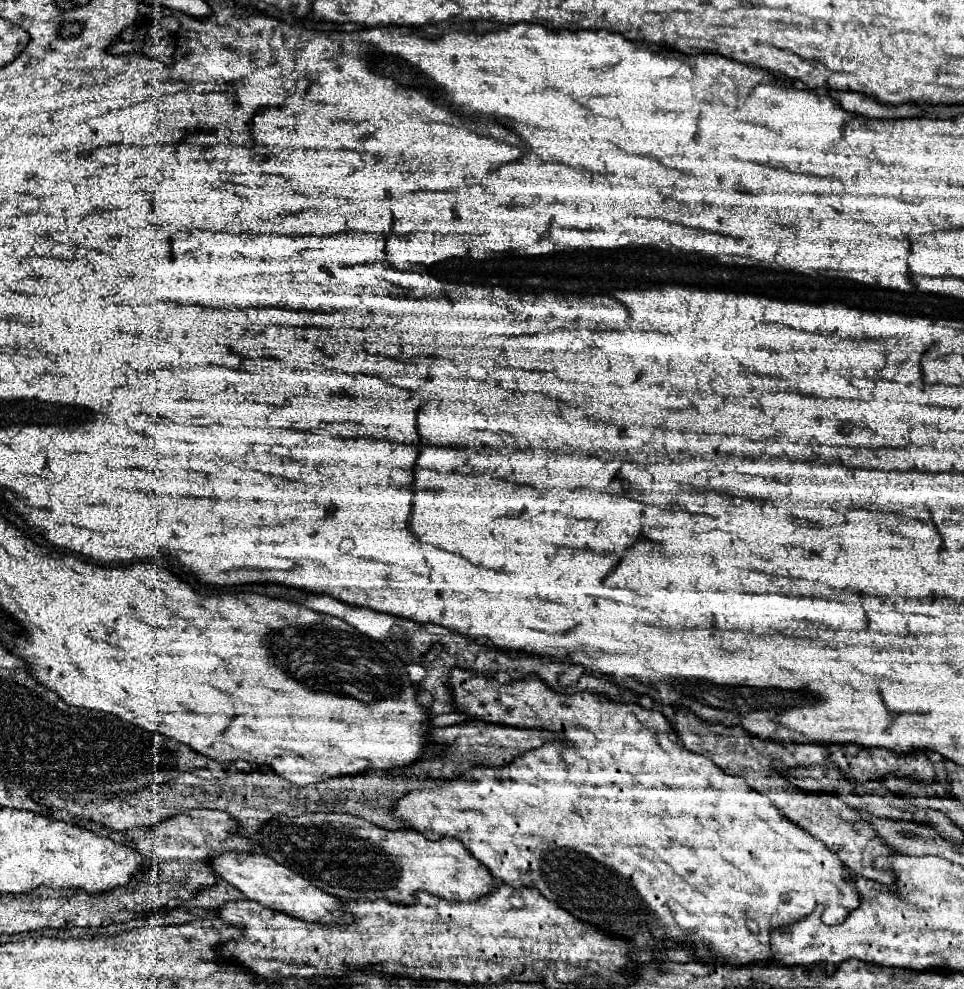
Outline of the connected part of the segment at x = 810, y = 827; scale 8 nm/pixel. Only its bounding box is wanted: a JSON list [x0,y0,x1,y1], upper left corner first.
[765,786,899,890]

